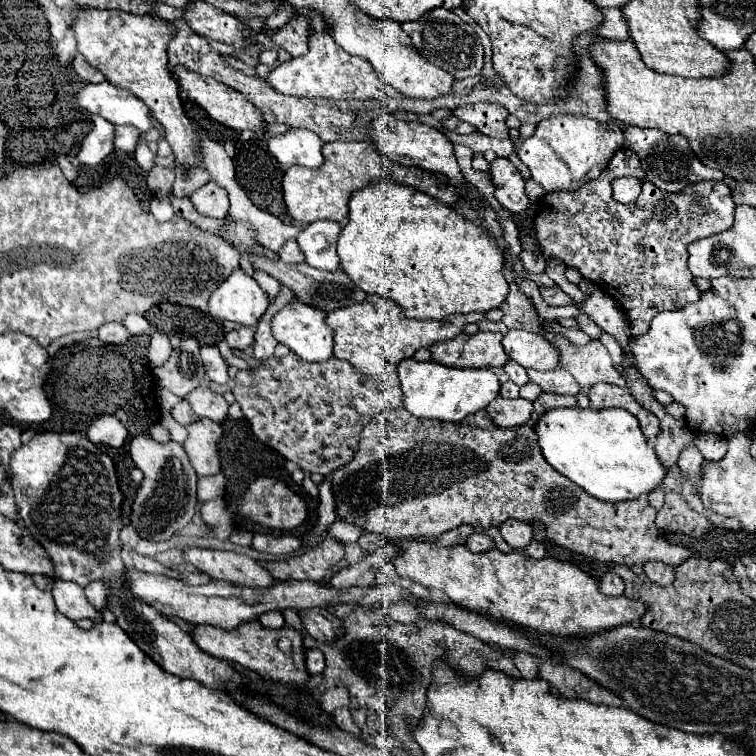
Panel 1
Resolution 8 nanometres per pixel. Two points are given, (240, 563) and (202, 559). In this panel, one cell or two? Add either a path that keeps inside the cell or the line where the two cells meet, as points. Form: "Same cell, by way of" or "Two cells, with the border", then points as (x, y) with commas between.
Same cell, by way of (235, 561), (217, 566)

